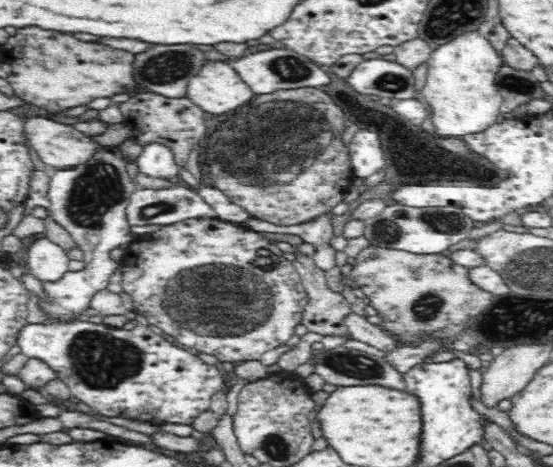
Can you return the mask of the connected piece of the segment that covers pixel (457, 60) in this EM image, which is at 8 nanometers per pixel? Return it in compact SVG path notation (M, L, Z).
M478 31L464 33L439 45L427 60L427 78L419 92L437 129L435 134L464 138L484 132L501 119L503 97L496 85L496 74L504 66L502 56Z

